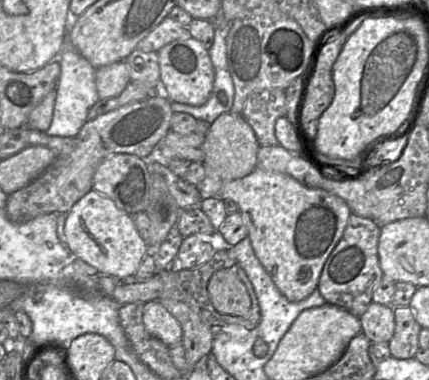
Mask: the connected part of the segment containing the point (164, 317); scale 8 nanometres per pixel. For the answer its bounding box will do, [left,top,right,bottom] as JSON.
[143,301,182,347]

